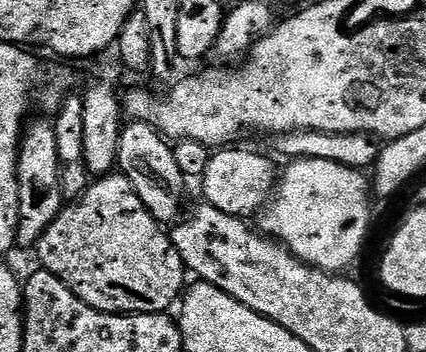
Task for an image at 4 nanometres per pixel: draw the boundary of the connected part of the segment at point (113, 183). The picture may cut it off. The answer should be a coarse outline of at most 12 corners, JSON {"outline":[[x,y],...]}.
{"outline":[[121,173],[38,239],[41,270],[109,315],[161,315],[188,272]]}

